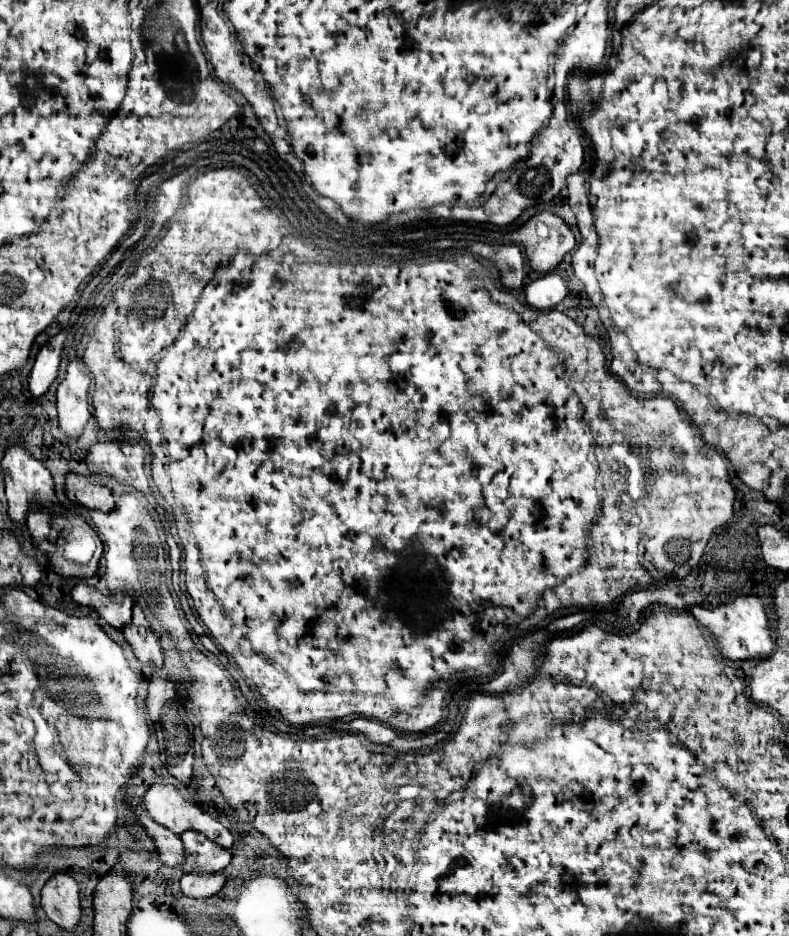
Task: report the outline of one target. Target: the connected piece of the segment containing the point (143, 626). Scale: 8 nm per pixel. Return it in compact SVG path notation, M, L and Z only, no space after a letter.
M139 604L133 606L133 620L129 626L123 628L123 636L129 642L129 646L133 648L137 660L141 660L145 664L157 664L163 660L159 640L151 632L147 618L145 618L145 612Z

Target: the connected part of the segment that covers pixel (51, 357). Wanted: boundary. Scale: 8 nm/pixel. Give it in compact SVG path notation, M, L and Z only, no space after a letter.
M45 344L37 352L35 364L29 374L29 392L35 398L41 398L49 390L49 386L57 378L59 362L61 362L61 346L47 346Z

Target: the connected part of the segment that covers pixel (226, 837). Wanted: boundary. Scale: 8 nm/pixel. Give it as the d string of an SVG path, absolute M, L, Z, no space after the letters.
M169 784L151 786L145 792L143 804L155 822L169 828L177 836L183 834L185 830L197 830L199 834L205 834L211 842L217 842L217 846L221 848L233 846L233 834L223 824L219 824L213 816L189 804Z

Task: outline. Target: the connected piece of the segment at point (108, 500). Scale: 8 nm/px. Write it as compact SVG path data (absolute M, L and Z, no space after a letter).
M77 474L67 476L67 498L73 504L85 506L89 510L109 512L115 506L115 500L107 488L91 484L87 478L77 476Z

